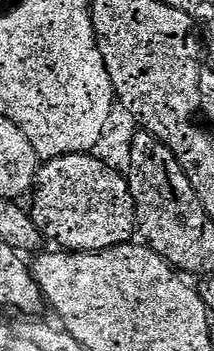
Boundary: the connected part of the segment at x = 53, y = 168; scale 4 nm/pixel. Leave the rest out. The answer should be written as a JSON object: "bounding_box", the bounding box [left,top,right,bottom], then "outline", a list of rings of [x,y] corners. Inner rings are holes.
{"bounding_box":[32,153,131,253],"outline":[[[85,153],[66,154],[66,161],[60,158],[52,158],[54,165],[49,161],[48,169],[44,163],[37,166],[34,177],[34,185],[38,190],[34,193],[34,213],[32,220],[35,227],[47,242],[55,241],[55,246],[66,251],[90,253],[95,249],[111,249],[114,245],[121,245],[131,240],[126,225],[122,222],[122,201],[118,198],[118,185],[113,181],[114,177],[109,167],[100,162],[93,155]]]}

